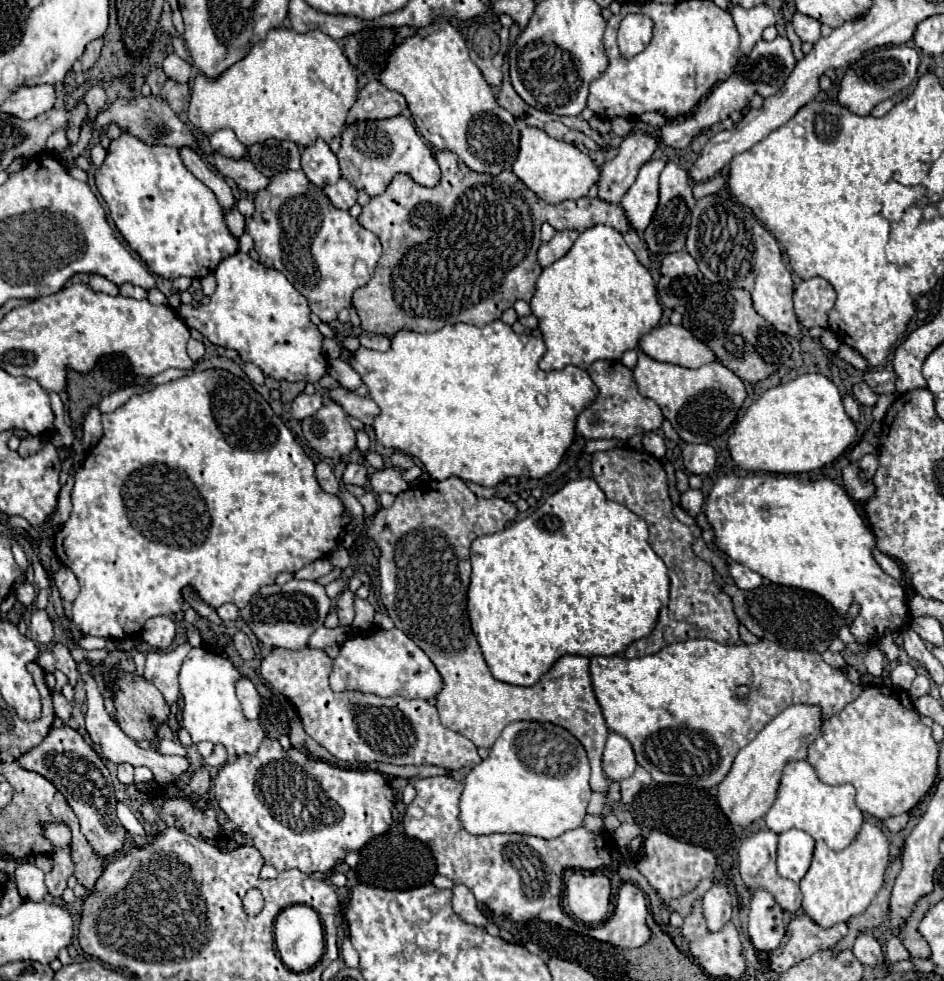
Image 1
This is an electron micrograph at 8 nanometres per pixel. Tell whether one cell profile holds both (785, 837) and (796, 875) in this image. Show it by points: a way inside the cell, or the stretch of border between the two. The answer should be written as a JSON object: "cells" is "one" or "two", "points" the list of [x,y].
{"cells":"one","points":[[793,845],[797,863],[799,873]]}

